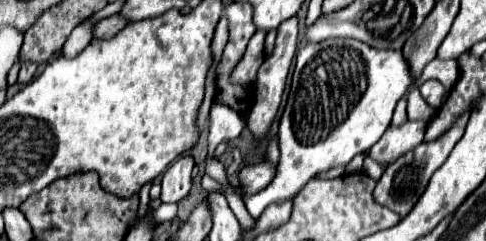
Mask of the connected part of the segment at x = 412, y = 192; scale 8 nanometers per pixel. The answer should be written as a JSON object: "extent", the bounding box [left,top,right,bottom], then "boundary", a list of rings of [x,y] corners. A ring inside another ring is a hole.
{"extent":[373,111,469,217],"boundary":[[[465,111],[461,115],[461,119],[457,119],[457,123],[451,127],[451,131],[447,131],[443,135],[443,139],[437,139],[433,143],[423,143],[421,149],[415,149],[415,151],[409,151],[403,159],[397,159],[395,163],[391,163],[385,173],[381,175],[375,191],[373,191],[373,199],[379,203],[379,205],[385,205],[389,207],[391,211],[395,211],[399,217],[405,217],[413,205],[419,201],[419,197],[423,195],[431,175],[445,163],[445,159],[449,157],[449,153],[453,151],[455,143],[463,137],[463,131],[465,131],[465,125],[467,125],[467,119],[469,119],[469,111]]]}

